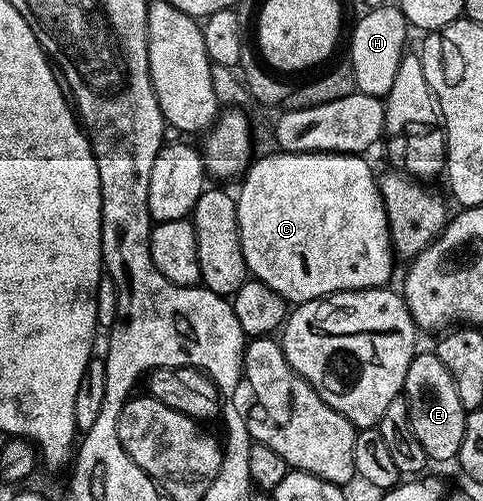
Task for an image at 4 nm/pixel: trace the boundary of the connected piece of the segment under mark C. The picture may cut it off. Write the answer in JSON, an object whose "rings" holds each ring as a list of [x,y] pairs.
{"rings":[[[272,152],[266,158],[258,157],[250,165],[240,179],[241,191],[236,191],[237,219],[239,220],[239,236],[243,244],[243,256],[247,260],[247,268],[250,275],[256,281],[267,284],[279,296],[283,296],[290,304],[310,302],[316,298],[328,298],[331,294],[337,294],[341,290],[371,290],[381,288],[393,274],[393,262],[395,255],[393,246],[389,243],[389,225],[387,224],[387,212],[383,208],[381,193],[377,187],[378,179],[373,178],[373,170],[364,161],[364,157],[355,154],[286,154],[284,152]]]}

